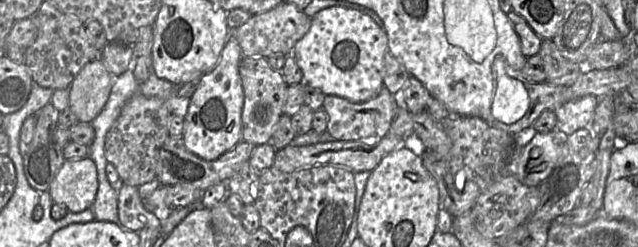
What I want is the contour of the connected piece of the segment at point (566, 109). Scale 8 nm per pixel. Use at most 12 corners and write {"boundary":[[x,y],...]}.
{"boundary":[[585,95],[554,110],[567,135],[593,120],[598,98]]}

